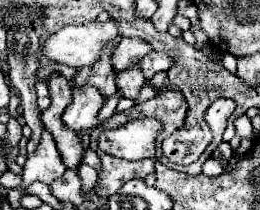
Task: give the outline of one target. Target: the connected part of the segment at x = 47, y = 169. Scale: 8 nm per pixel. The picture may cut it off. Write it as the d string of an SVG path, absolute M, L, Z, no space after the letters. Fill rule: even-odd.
M44 131L42 141L38 145L38 153L28 155L28 161L26 161L24 173L22 173L20 189L26 189L34 181L50 185L52 181L62 177L64 171L66 171L66 165L62 163L62 157L54 145L54 139L50 137L48 131Z

